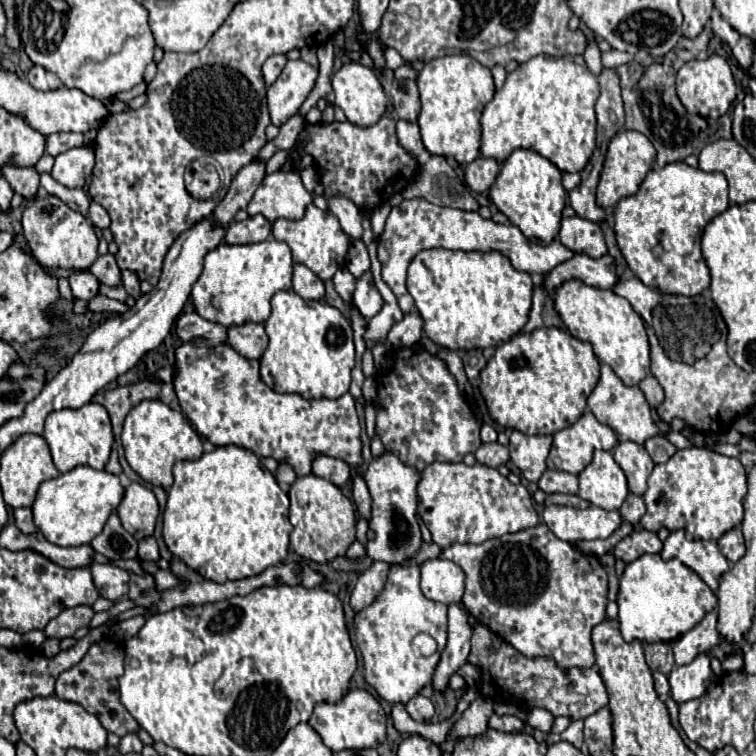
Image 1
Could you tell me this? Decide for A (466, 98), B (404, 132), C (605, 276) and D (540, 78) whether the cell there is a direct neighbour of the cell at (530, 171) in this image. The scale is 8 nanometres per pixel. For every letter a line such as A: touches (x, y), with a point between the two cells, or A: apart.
A: apart
B: apart
C: apart
D: touches (535, 152)

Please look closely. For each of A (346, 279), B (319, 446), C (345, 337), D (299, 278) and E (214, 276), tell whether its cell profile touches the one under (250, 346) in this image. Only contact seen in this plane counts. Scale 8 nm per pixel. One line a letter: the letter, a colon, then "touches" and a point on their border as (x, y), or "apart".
A: apart
B: touches (239, 353)
C: touches (268, 340)
D: apart
E: touches (245, 323)

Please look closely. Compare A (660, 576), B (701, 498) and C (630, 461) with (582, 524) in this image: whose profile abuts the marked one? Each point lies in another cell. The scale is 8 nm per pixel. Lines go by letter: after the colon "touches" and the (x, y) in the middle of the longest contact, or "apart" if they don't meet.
A: apart
B: apart
C: apart

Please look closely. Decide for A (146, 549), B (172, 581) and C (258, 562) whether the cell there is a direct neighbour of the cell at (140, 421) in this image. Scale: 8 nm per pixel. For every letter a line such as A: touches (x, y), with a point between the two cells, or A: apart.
A: apart
B: apart
C: touches (181, 460)

